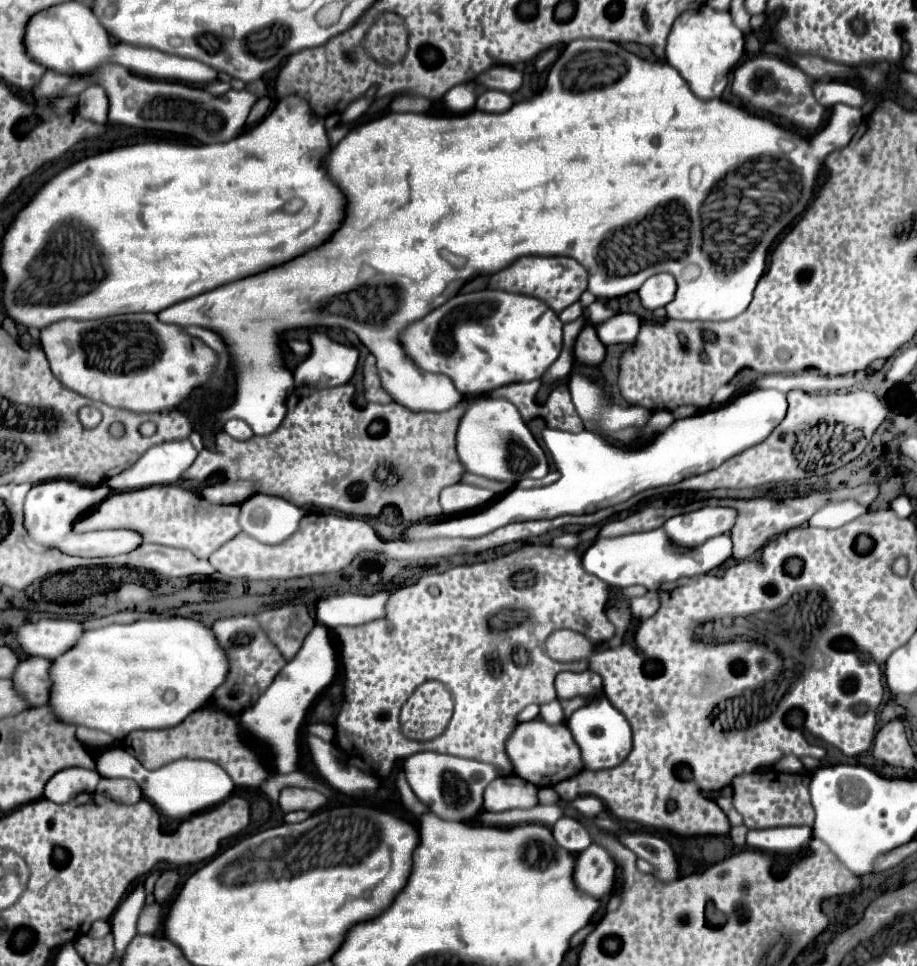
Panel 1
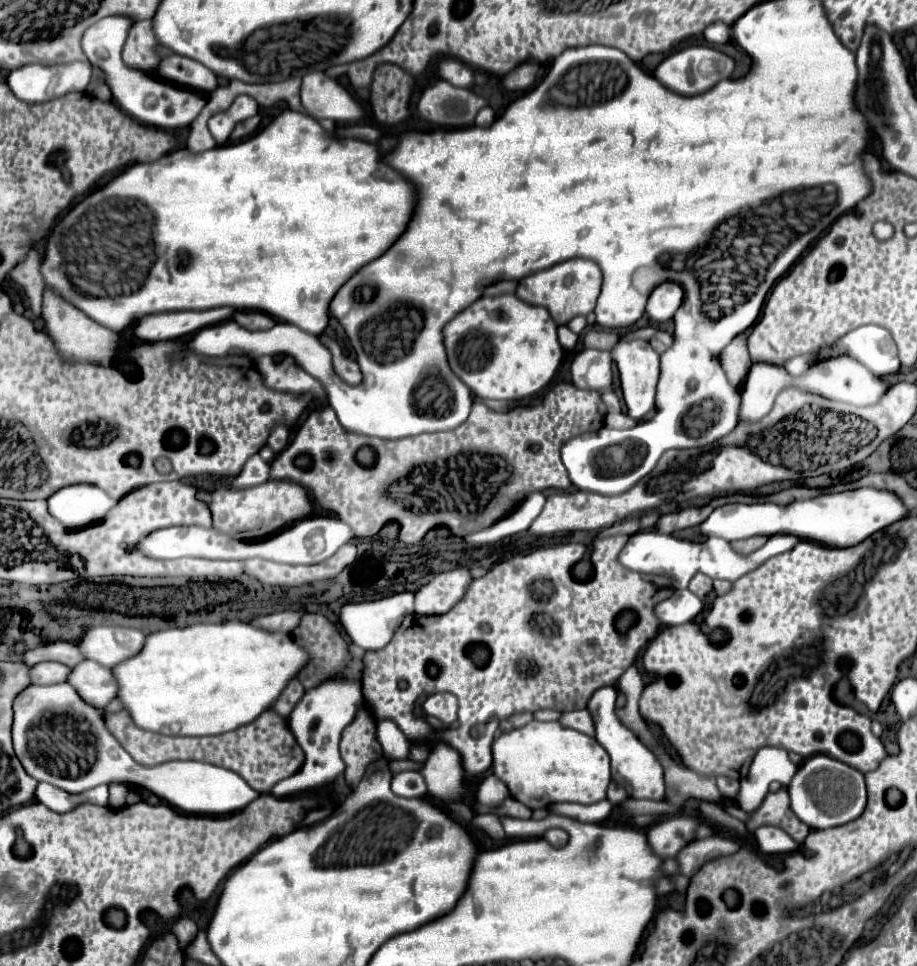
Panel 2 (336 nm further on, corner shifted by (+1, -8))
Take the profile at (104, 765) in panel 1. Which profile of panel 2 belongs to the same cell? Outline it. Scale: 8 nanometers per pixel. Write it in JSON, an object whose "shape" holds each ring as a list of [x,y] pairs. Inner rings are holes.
{"shape":[[[40,662],[32,666],[30,676],[34,676],[34,684],[52,684],[52,686],[30,686],[16,696],[12,738],[14,738],[14,752],[22,762],[24,770],[32,778],[36,778],[38,782],[48,782],[70,794],[80,794],[100,784],[118,782],[118,744],[120,742],[108,732],[104,714],[100,710],[86,704],[70,684],[60,684],[68,680],[70,672],[72,668],[60,662]]]}

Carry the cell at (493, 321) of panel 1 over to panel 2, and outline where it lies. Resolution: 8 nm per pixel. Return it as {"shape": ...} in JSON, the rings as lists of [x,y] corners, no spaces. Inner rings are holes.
{"shape":[[[502,294],[494,298],[482,296],[470,308],[466,308],[454,320],[450,320],[450,324],[446,324],[444,344],[450,368],[454,368],[456,376],[472,390],[472,394],[488,400],[520,400],[540,392],[554,378],[564,354],[556,330],[558,324],[552,320],[546,308],[526,304],[516,294]],[[540,314],[546,314],[546,320],[538,320]]]}

